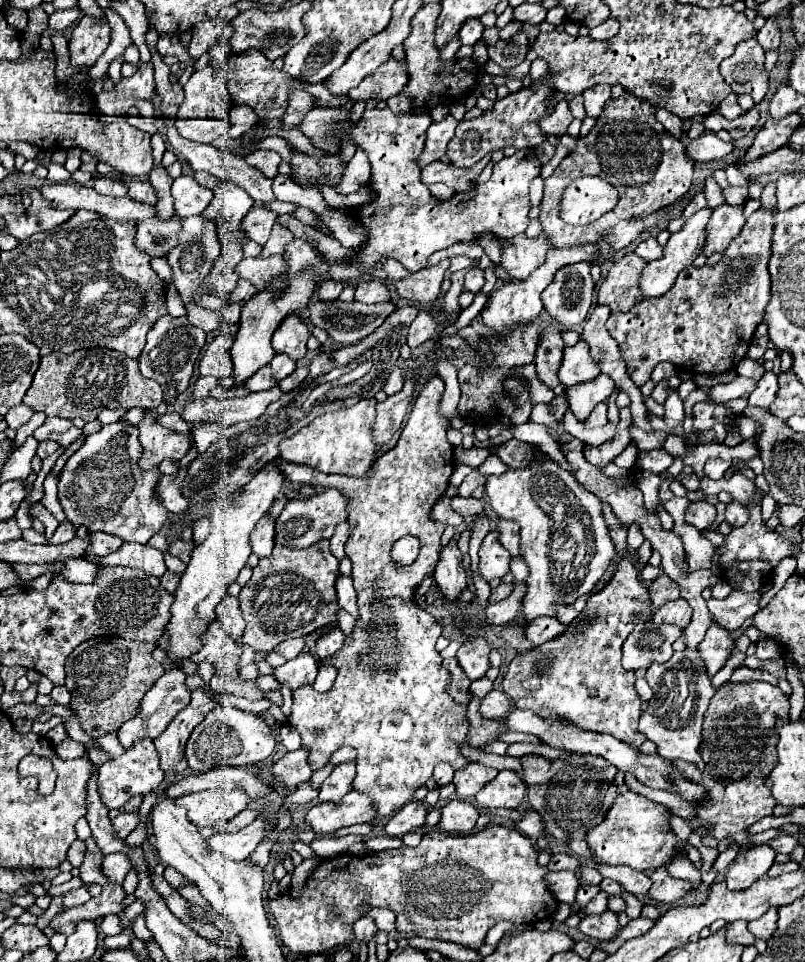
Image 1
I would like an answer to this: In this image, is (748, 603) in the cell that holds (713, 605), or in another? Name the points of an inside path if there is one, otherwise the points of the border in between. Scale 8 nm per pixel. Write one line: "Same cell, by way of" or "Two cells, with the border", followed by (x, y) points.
Same cell, by way of (740, 601)

